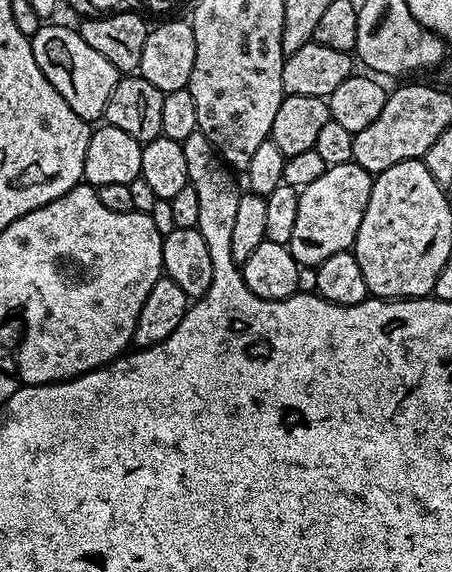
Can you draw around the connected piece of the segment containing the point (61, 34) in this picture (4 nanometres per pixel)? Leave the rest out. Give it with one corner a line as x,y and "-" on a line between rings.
45,23
30,37
34,62
38,62
38,70
46,74
50,86
54,86
54,90
58,90
62,98
66,98
66,106
70,106
70,110
74,110
78,118
89,122
95,122
96,119
99,121
118,79
116,67
106,62
106,58
102,58
98,50
86,46
75,27
63,28
56,23

